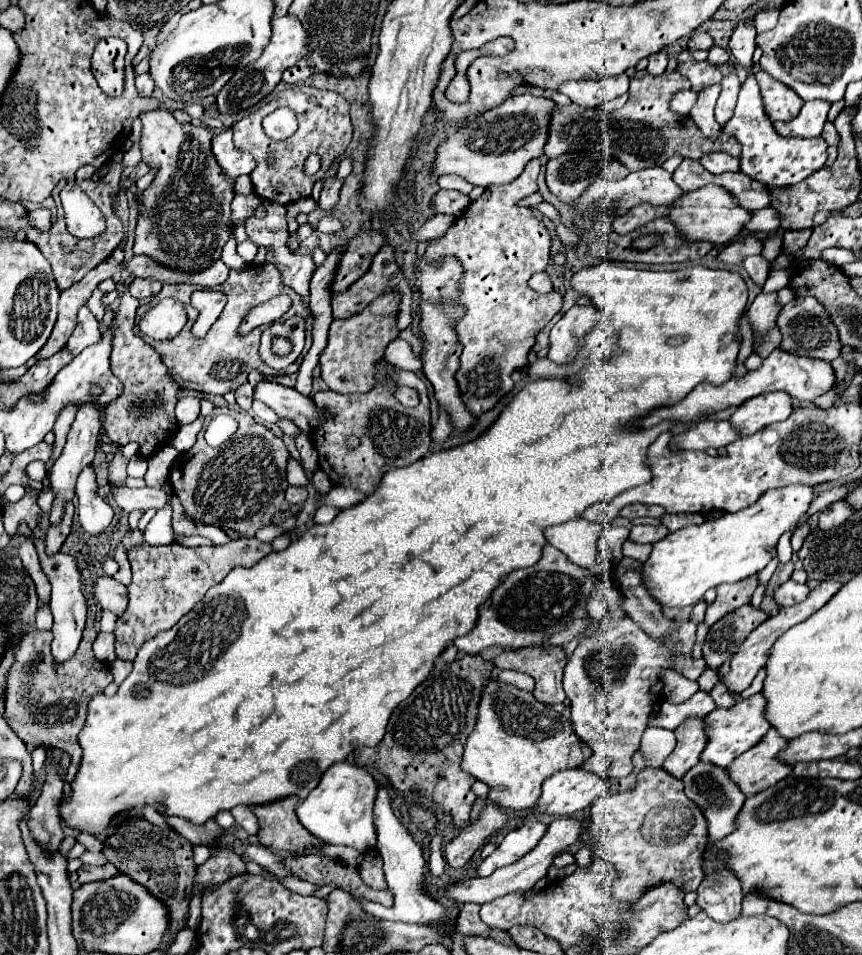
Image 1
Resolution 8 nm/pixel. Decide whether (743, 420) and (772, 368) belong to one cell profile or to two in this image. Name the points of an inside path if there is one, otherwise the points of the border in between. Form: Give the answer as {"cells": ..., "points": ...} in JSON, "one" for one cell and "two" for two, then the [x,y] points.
{"cells":"two","points":[[735,408],[753,397],[763,393],[771,393],[771,391],[786,391],[792,398]]}

